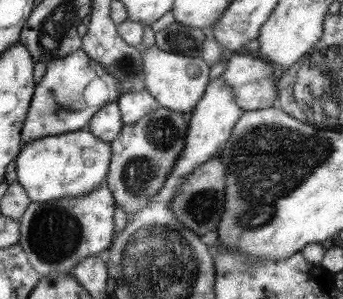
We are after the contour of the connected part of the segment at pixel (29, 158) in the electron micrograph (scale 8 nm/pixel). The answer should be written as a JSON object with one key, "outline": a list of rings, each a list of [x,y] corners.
{"outline":[[[84,129],[61,135],[49,135],[41,137],[30,144],[22,144],[22,152],[16,161],[17,182],[25,188],[31,202],[44,203],[53,199],[63,199],[63,197],[78,197],[79,195],[89,195],[97,191],[106,182],[109,175],[109,167],[113,158],[113,149],[110,143],[90,133]]]}

